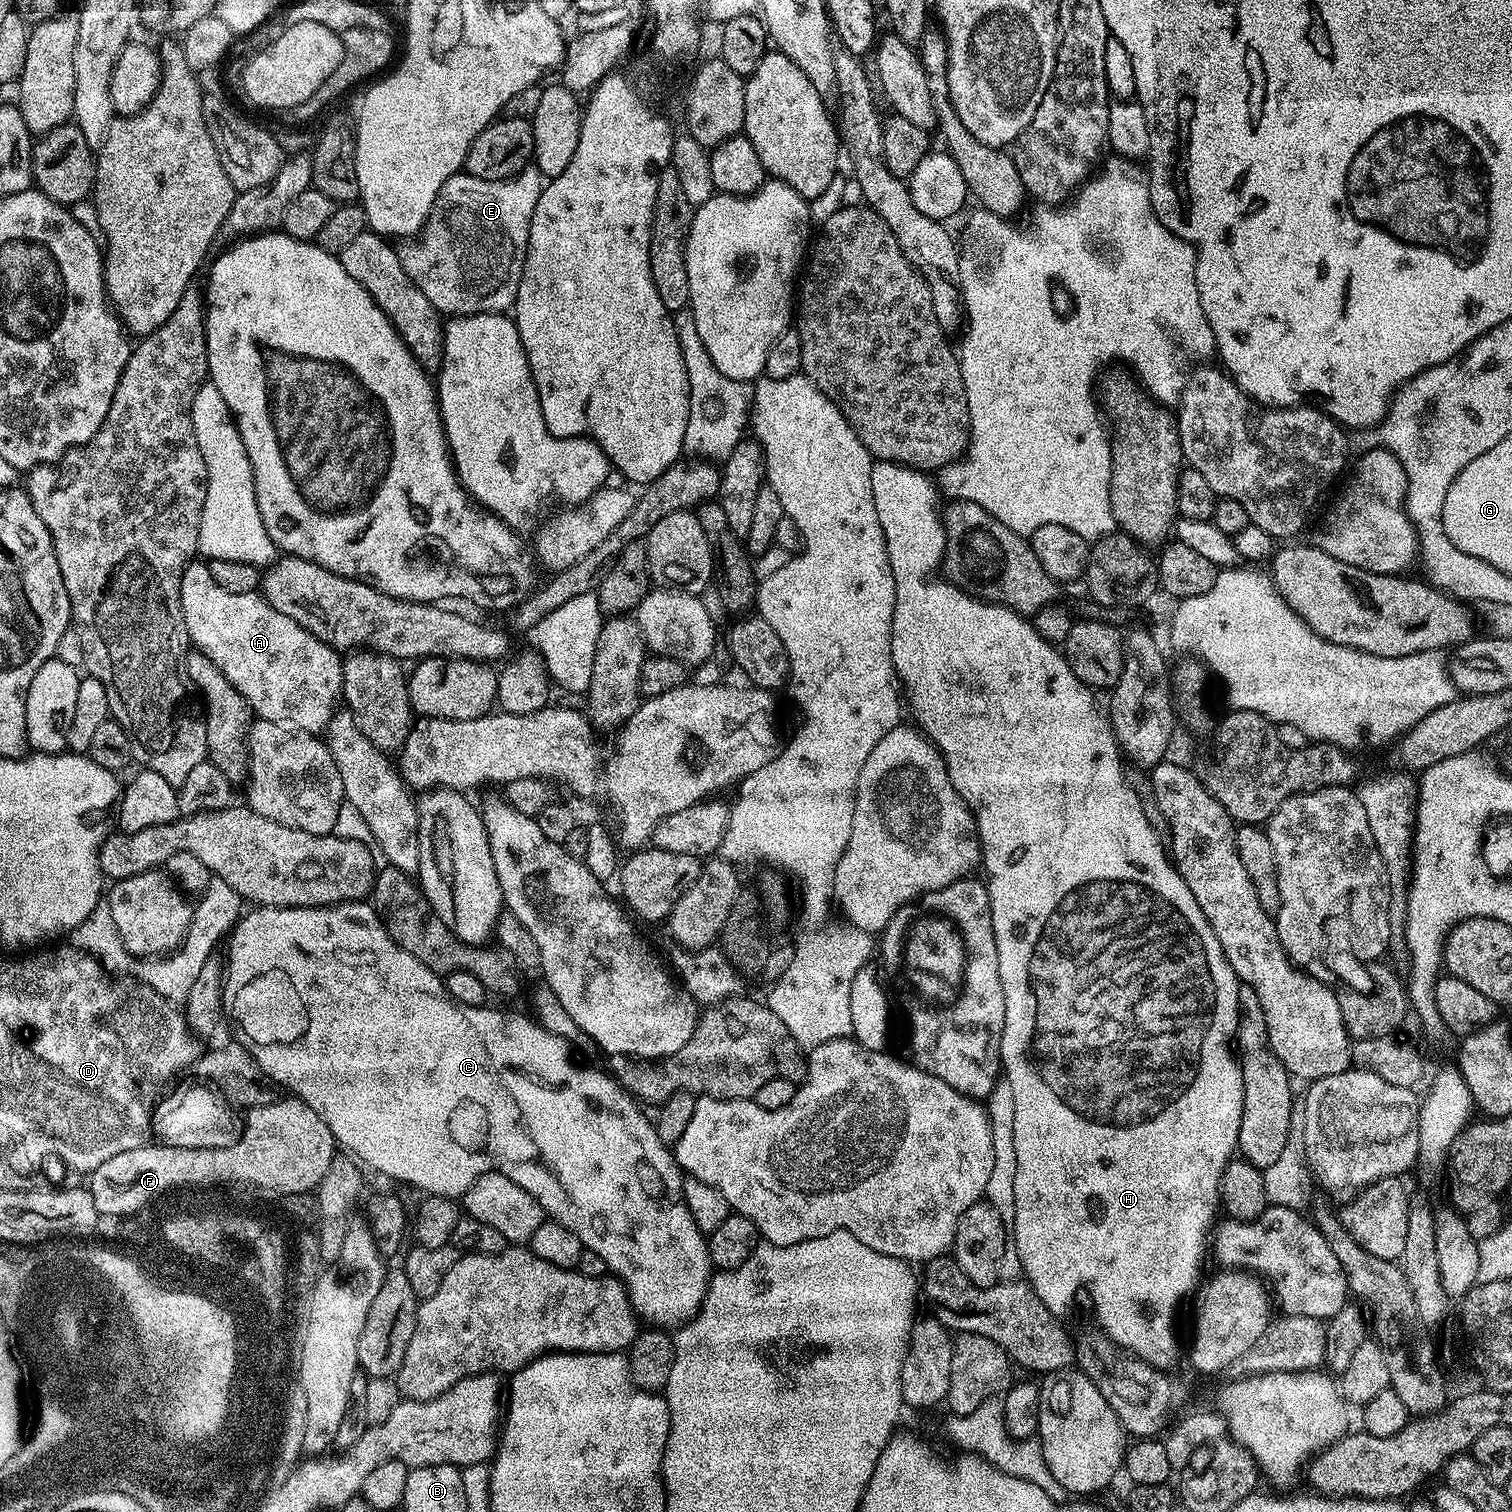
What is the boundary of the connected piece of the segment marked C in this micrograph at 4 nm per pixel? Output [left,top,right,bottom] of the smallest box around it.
[224,902,714,1330]

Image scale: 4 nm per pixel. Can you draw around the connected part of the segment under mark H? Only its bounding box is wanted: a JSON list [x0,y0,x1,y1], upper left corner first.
[870,462,1244,1370]

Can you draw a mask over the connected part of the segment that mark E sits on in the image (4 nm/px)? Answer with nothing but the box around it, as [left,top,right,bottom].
[398,170,541,317]

